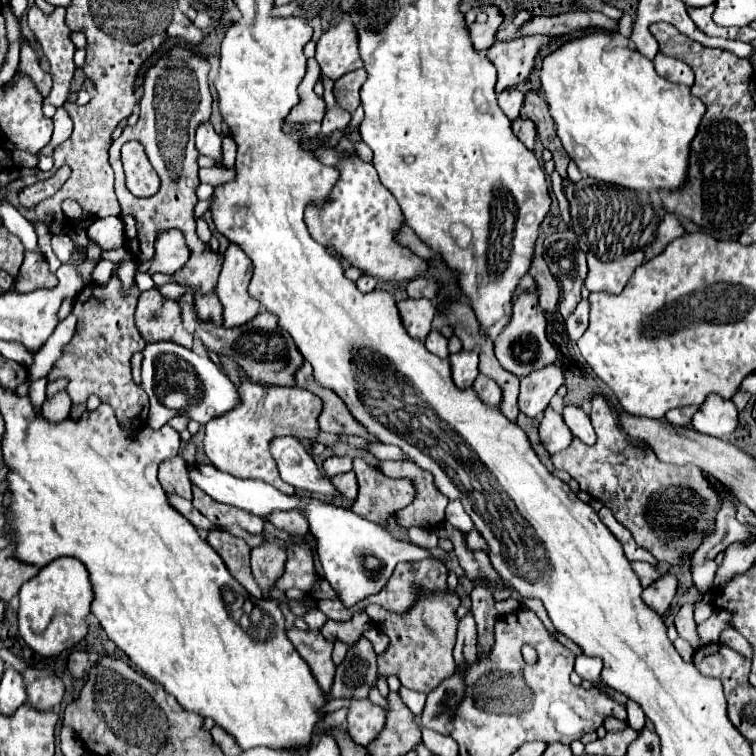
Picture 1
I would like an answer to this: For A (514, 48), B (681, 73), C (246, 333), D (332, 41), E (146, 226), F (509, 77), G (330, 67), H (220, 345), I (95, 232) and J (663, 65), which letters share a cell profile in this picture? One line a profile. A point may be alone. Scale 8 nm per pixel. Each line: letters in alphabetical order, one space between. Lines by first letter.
A F
B J
C H
D G
E
I

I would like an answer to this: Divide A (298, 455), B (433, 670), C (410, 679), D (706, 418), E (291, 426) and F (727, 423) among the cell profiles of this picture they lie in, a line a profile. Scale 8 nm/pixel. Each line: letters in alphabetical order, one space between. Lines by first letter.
A
B C
D F
E

